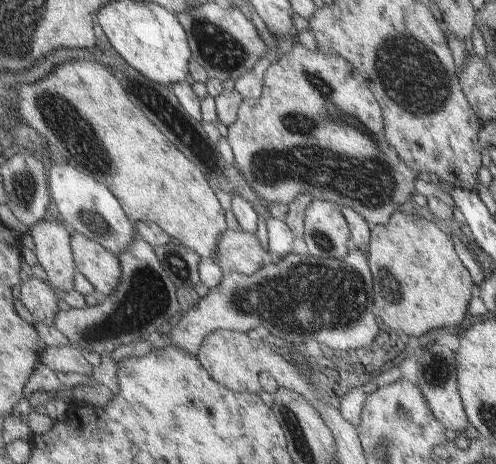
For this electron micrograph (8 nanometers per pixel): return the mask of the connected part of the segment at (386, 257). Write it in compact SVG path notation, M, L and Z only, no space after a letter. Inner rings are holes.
M397 210L387 223L371 230L367 243L375 315L392 333L418 337L428 330L457 326L471 298L471 278L455 254L451 239L434 222L407 218Z

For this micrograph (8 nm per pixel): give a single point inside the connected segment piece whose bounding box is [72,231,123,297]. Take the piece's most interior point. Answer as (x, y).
(104, 269)

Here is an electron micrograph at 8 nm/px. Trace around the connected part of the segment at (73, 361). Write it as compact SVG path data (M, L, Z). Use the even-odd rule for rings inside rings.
M70 345L49 347L41 352L40 362L53 373L76 373L88 377L95 374L95 369L84 357Z

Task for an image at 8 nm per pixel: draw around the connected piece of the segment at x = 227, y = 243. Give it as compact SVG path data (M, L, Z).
M239 228L237 231L227 230L220 239L220 246L217 249L215 262L227 272L239 273L242 275L254 275L266 263L267 252L259 244L257 236Z

